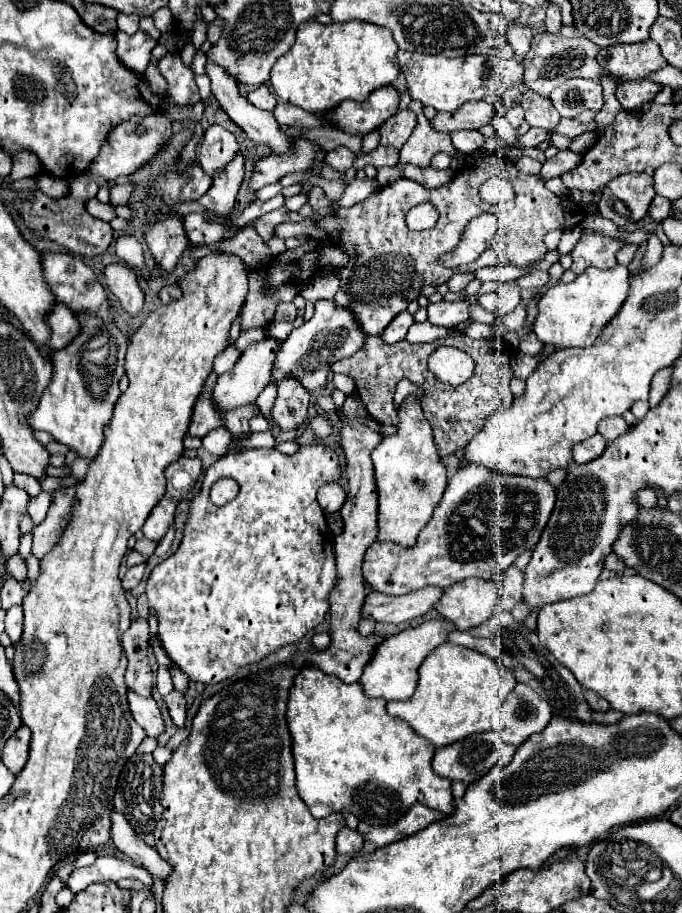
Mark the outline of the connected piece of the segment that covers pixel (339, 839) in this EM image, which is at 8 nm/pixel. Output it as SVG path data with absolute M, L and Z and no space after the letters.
M344 828L336 836L336 852L338 854L358 854L364 846L364 838L350 828Z

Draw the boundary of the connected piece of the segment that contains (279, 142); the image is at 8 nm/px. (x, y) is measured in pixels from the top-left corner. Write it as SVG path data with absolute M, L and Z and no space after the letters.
M208 60L208 62L206 62L206 76L208 76L210 82L212 82L212 94L214 94L214 98L218 100L218 104L222 106L222 110L248 134L250 140L254 140L256 144L266 144L272 152L282 152L282 150L286 152L286 148L290 148L288 136L286 136L284 132L280 132L280 128L278 128L274 116L272 116L270 112L264 112L264 110L256 108L254 104L250 104L250 102L240 94L238 82L234 82L234 78L230 78L228 72L226 72L222 66L218 66L216 62Z

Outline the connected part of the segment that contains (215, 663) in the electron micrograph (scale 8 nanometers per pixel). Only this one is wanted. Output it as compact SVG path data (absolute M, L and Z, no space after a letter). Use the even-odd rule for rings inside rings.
M324 444L302 446L292 456L276 448L228 452L204 472L200 492L190 502L178 550L152 570L146 584L148 602L160 620L158 636L162 646L188 680L218 684L240 668L298 642L324 620L330 608L328 596L336 586L336 560L332 552L332 532L324 510L316 502L316 492L336 474L338 454ZM224 476L240 484L240 494L232 502L216 506L210 502L208 492L210 486Z

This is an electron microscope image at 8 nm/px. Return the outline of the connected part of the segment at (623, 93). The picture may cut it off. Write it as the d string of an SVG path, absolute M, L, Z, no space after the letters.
M626 80L626 84L620 84L616 88L616 98L626 110L642 108L646 102L652 102L654 96L662 90L662 84L650 82L650 80Z

